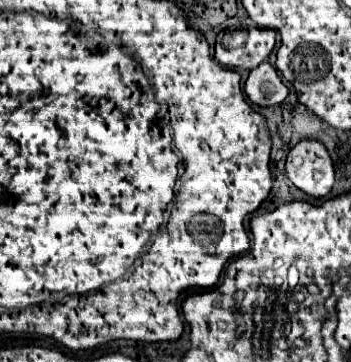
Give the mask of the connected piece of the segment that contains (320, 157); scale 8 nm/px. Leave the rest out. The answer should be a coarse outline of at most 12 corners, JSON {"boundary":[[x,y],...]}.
{"boundary":[[319,141],[287,155],[289,181],[309,197],[325,197],[335,179]]}

